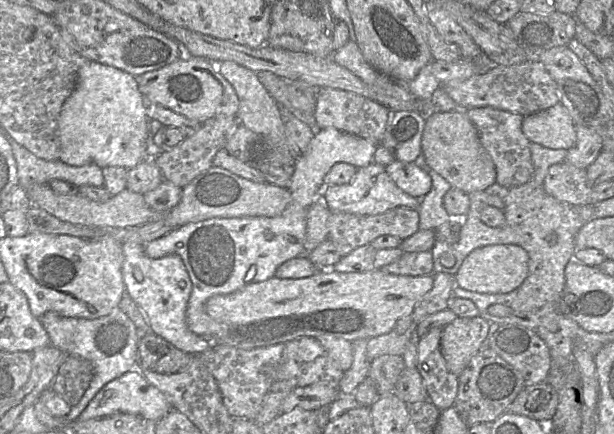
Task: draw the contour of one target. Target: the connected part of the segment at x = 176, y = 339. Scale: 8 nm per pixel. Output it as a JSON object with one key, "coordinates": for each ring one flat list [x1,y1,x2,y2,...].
{"coordinates":[[127,241,122,244,125,293,143,311,151,332,190,355,200,355,208,350,212,342,189,330,186,323,186,309,192,291,192,282,182,258,174,253,162,258,150,258,144,250,146,243]]}

